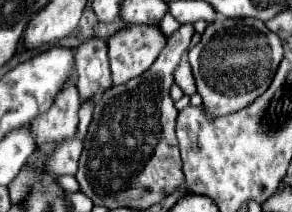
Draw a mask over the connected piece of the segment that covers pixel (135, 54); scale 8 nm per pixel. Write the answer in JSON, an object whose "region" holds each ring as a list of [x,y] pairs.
{"region":[[[129,25],[115,33],[109,41],[109,61],[115,85],[125,85],[129,79],[143,75],[159,57],[167,39],[159,27]]]}

